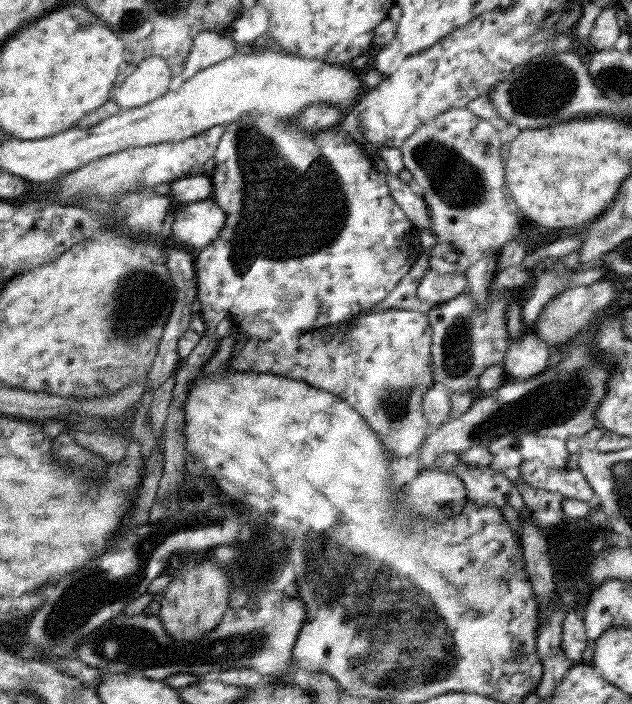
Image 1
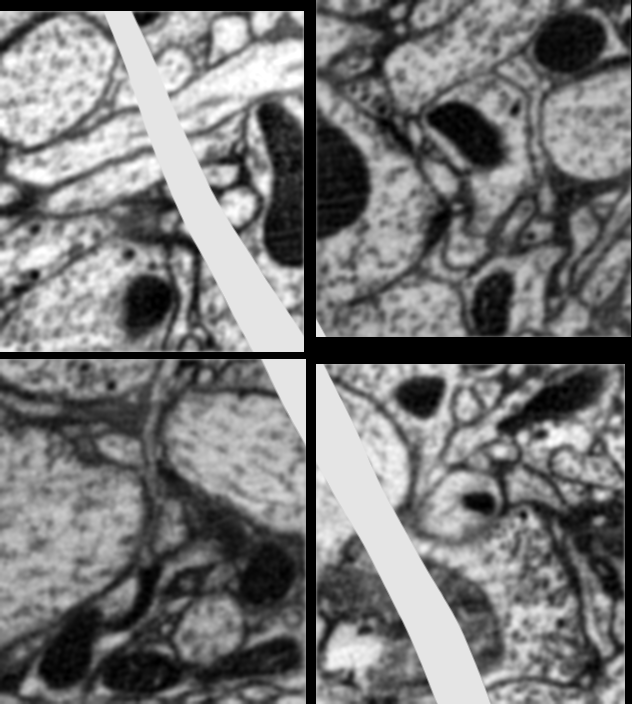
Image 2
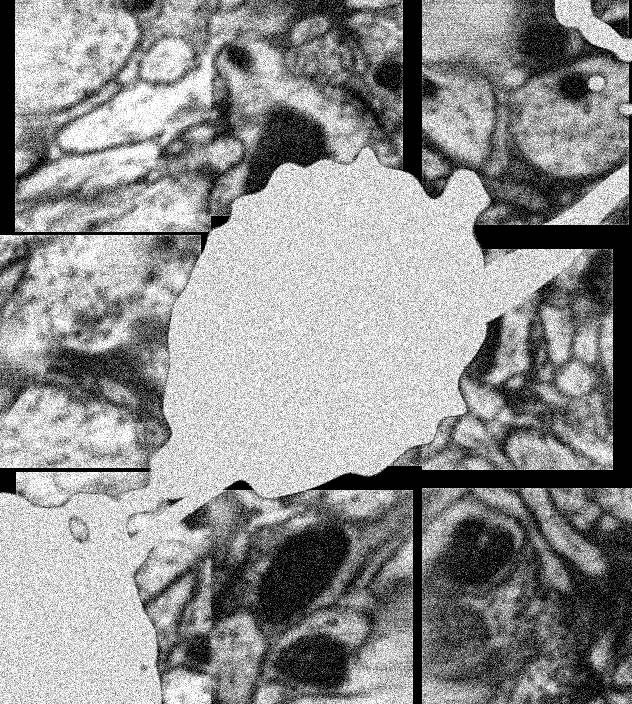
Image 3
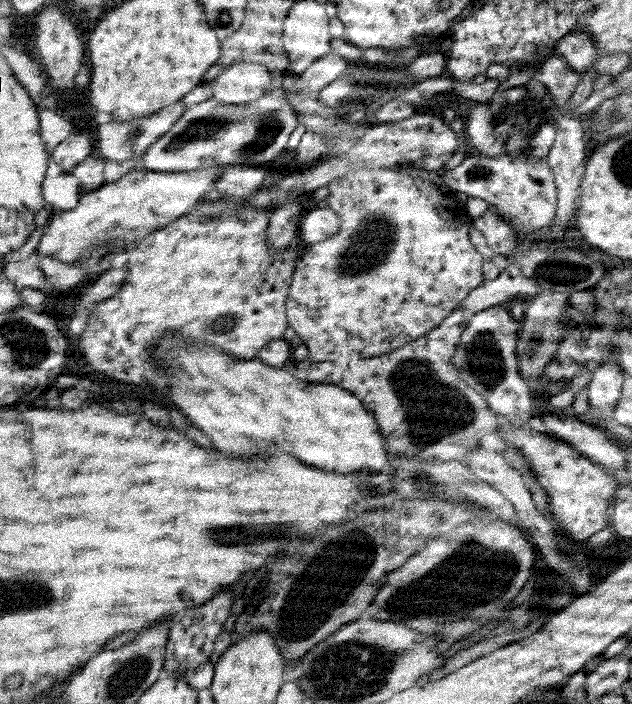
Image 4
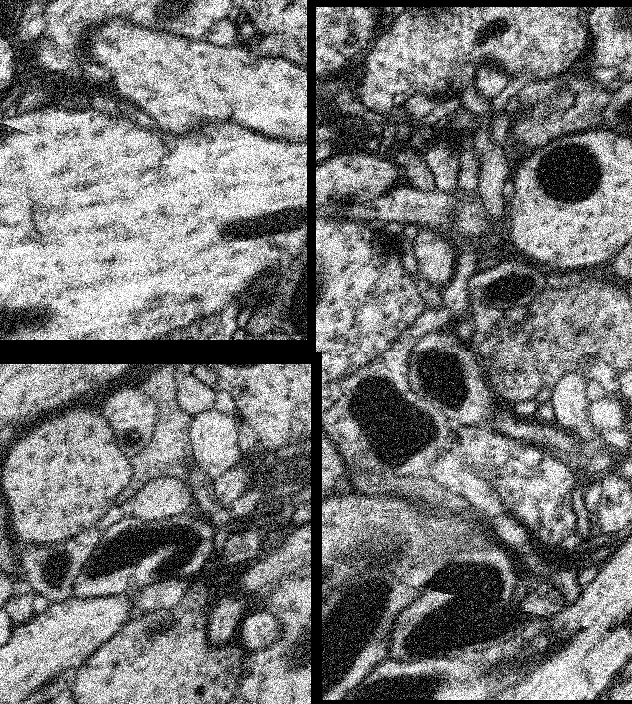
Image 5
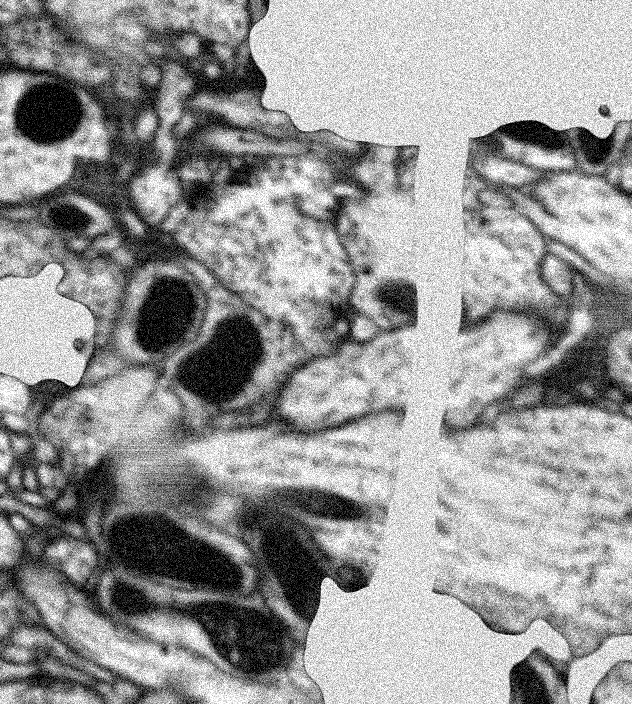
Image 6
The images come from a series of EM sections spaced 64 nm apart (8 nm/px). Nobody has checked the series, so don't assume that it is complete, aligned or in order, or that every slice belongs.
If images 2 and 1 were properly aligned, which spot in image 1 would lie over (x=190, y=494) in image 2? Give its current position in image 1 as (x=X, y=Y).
(x=196, y=470)

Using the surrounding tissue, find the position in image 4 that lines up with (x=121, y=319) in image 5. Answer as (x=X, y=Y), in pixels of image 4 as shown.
(x=109, y=610)

